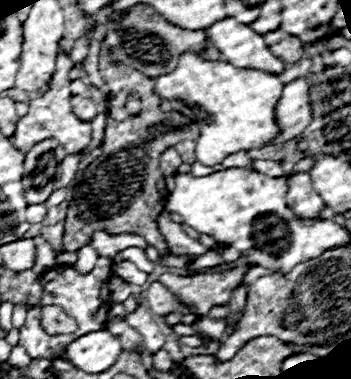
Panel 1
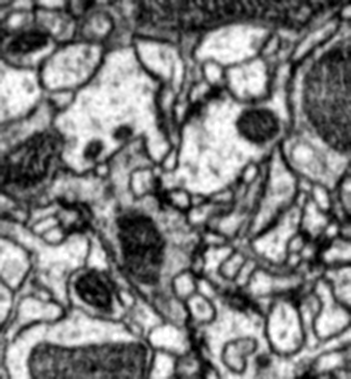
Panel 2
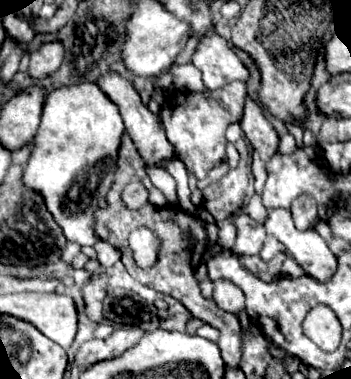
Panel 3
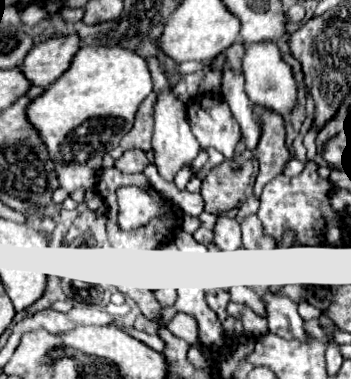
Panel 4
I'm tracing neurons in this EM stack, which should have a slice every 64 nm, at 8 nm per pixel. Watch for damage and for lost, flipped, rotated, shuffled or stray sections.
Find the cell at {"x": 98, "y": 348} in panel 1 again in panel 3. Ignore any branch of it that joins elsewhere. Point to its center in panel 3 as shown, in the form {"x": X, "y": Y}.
{"x": 312, "y": 251}

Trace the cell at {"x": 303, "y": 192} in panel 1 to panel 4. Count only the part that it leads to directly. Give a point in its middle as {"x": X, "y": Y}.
{"x": 267, "y": 81}

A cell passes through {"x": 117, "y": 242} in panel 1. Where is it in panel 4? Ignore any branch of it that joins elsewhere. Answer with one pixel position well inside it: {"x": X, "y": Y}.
{"x": 184, "y": 326}

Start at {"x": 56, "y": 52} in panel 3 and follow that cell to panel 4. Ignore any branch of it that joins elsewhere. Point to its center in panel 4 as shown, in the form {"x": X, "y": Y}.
{"x": 104, "y": 8}

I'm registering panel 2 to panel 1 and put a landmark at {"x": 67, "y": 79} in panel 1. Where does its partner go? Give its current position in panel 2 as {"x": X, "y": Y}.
{"x": 28, "y": 237}

